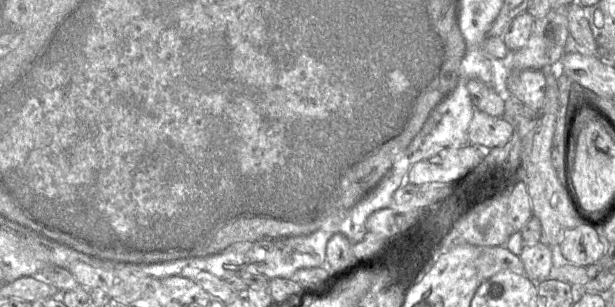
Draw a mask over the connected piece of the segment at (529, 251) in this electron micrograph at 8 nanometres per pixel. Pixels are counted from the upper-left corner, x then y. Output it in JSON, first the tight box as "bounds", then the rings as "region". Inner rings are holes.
{"bounds":[520,242,553,282],"region":[[[538,242],[525,244],[520,255],[525,275],[534,282],[542,282],[549,277],[553,267],[552,250],[548,245]]]}

